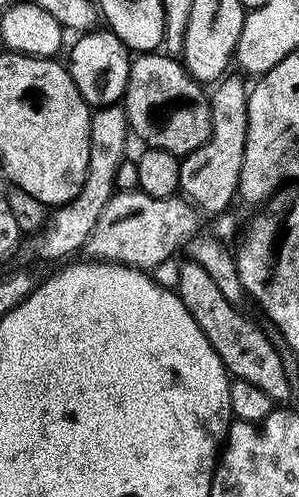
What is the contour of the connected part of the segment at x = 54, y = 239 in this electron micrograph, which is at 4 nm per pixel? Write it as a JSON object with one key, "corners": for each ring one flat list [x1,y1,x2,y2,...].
{"corners":[[123,105,93,109,92,124,94,127,94,168,89,169,88,178,78,197,70,200,64,206,55,207,47,215,46,229,39,235,41,238,36,242,37,252,45,254,48,258,68,260,83,251,84,245,88,243,88,237,94,232,94,224,98,224,98,216,102,216,102,208,106,208,106,204,112,199,115,172,120,162,126,158,124,149,128,146,130,131]]}

